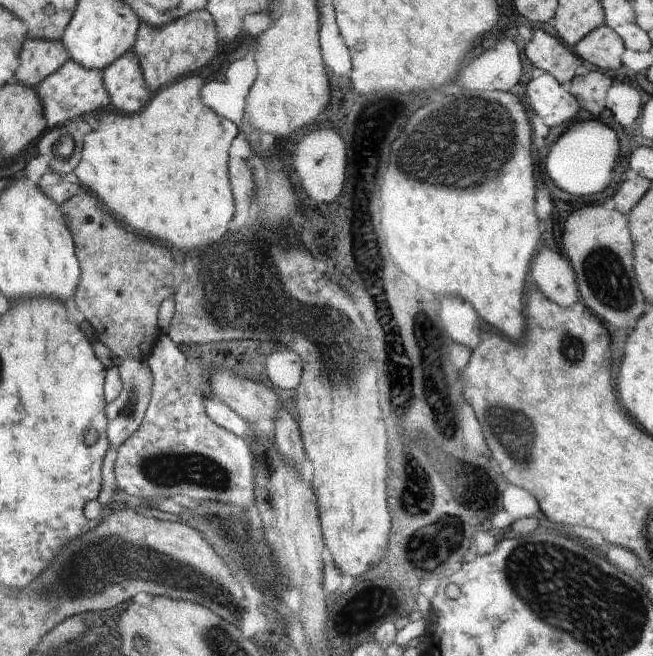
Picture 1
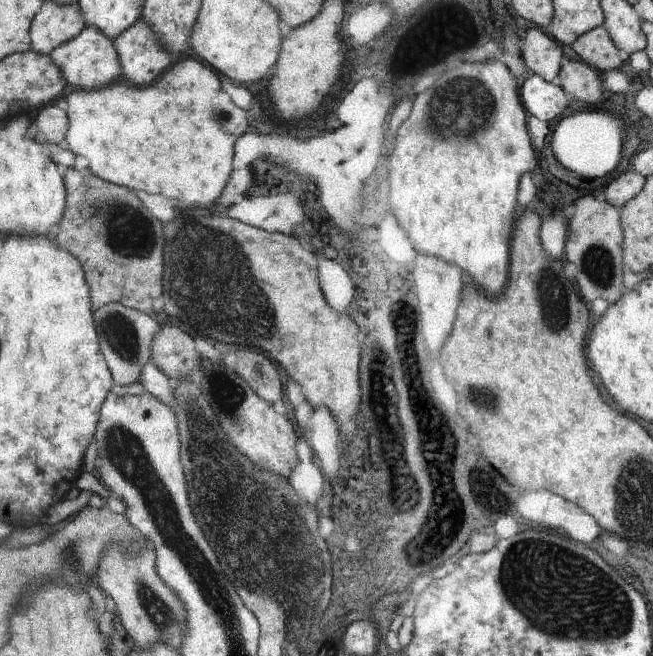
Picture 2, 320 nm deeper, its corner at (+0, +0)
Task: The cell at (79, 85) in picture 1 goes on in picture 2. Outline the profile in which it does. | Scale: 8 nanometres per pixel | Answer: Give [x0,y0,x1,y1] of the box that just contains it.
[49,26,122,90]

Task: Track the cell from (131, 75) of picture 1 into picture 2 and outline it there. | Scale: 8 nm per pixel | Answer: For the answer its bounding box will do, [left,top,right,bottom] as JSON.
[113,20,174,87]

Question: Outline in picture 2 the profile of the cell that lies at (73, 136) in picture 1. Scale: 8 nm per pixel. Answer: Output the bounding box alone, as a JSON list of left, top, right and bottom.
[35,99,70,146]

